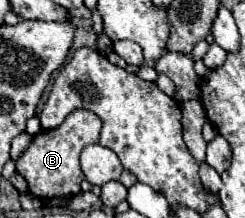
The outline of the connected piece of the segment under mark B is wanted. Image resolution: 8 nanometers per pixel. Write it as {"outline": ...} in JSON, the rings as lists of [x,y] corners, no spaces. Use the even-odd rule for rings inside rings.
{"outline":[[[84,109],[72,111],[60,127],[38,133],[28,145],[28,149],[16,161],[16,171],[26,179],[28,193],[36,199],[82,195],[80,183],[84,181],[84,173],[80,171],[78,155],[86,145],[98,143],[98,139],[100,139],[100,117],[94,111]]]}

